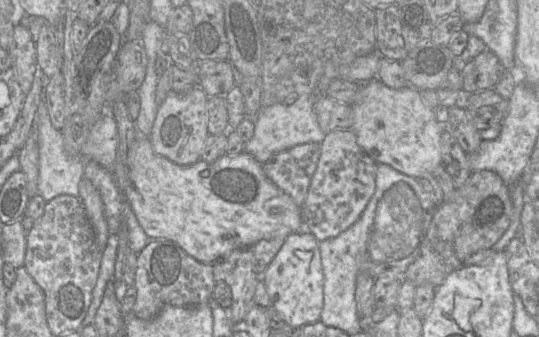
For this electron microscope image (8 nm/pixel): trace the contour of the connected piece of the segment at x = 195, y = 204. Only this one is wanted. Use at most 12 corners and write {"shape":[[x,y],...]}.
{"shape":[[149,137],[123,194],[150,240],[214,264],[304,228],[244,151],[184,166]]}

